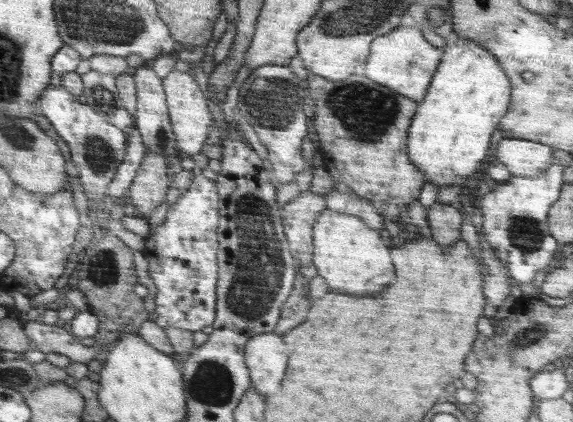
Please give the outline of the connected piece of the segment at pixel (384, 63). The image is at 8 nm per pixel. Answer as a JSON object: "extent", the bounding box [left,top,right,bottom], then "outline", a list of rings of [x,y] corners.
{"extent":[364,26,444,103],"outline":[[[414,26],[398,27],[391,33],[376,38],[370,46],[370,57],[365,63],[364,75],[381,86],[392,88],[406,96],[406,99],[421,103],[434,81],[434,71],[442,65],[440,59],[443,59],[444,48],[436,49],[434,45],[430,45],[420,33],[420,27]]]}

